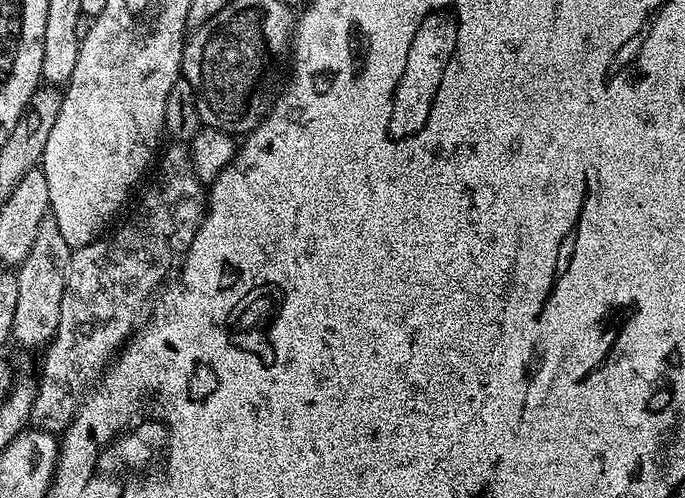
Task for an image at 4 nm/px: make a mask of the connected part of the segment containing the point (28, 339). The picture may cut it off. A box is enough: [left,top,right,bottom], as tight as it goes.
[12,218,74,349]

